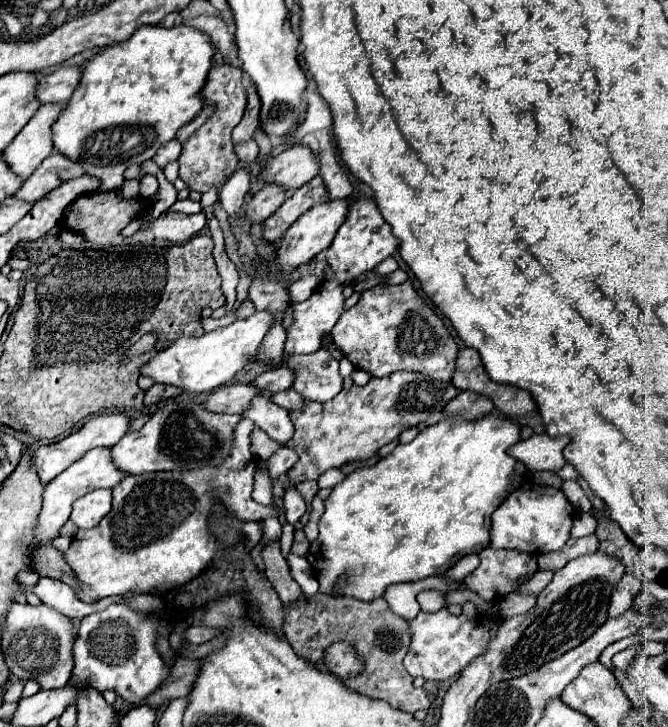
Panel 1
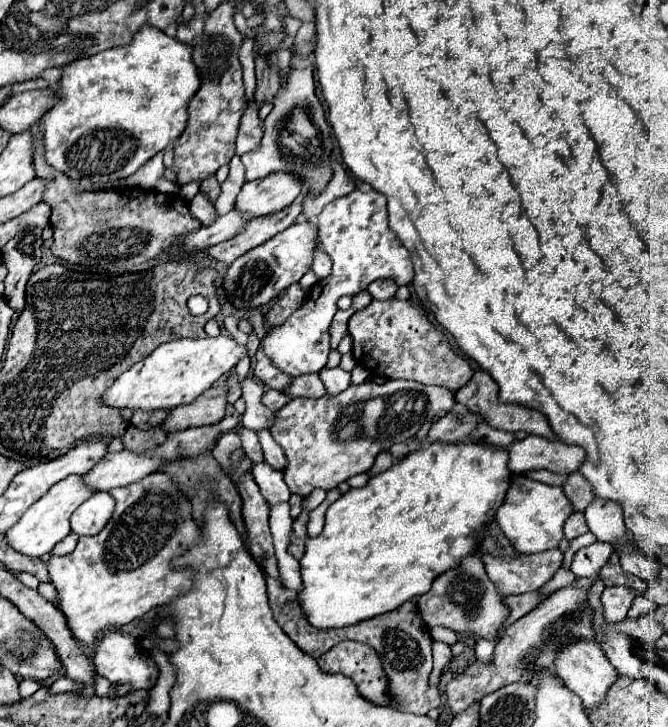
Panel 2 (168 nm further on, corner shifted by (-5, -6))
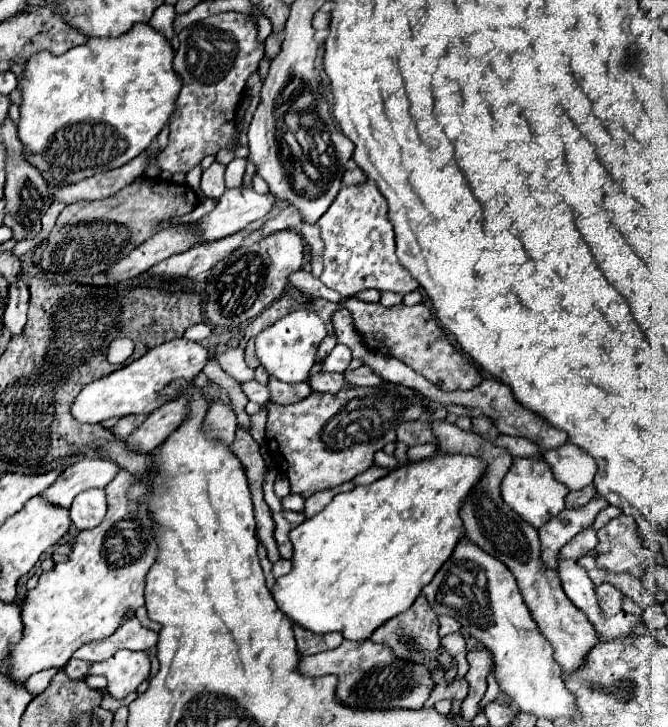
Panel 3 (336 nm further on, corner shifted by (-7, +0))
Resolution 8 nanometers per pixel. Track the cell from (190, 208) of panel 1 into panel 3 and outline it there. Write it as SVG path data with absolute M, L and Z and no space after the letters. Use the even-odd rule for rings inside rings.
M213 163L207 171L203 171L201 177L201 191L205 193L205 197L209 199L219 199L225 191L225 181L223 181L223 173L225 167L219 163Z

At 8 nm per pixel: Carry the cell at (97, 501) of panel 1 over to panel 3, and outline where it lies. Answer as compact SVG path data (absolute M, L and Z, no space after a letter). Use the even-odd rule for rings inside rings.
M89 489L83 491L79 497L73 501L73 525L83 531L83 529L93 529L97 527L107 513L107 501L105 501L105 491L103 489Z

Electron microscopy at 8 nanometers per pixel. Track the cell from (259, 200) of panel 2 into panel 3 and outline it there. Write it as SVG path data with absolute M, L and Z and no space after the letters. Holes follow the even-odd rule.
M247 185L225 189L217 201L215 211L199 221L199 227L203 227L203 241L223 239L245 229L249 223L263 219L275 201L277 197L273 193L259 195L253 191L253 187Z

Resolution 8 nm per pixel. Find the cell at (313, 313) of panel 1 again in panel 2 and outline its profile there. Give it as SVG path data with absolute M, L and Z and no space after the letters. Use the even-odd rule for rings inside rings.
M359 189L345 197L335 199L321 211L319 247L331 257L333 271L329 277L317 281L311 287L309 301L303 303L283 325L271 329L263 339L263 353L271 363L287 373L299 377L307 373L319 373L329 355L329 317L337 311L337 299L343 295L357 295L377 279L393 279L399 287L409 285L413 279L413 263L409 251L397 241L395 233L387 227L387 199L379 191L363 193Z

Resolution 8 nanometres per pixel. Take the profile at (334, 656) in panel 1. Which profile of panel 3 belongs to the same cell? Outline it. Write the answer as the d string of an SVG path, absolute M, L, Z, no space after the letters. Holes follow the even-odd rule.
M343 641L337 649L323 651L317 655L301 657L299 671L309 677L337 675L339 687L337 697L341 703L357 709L421 709L429 697L433 683L425 665L407 663L397 659L387 645L365 641Z

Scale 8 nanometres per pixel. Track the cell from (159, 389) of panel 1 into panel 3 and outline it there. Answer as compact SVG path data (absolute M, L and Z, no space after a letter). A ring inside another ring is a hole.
M125 415L123 419L119 419L119 423L113 427L113 433L119 439L127 439L131 435L131 431L135 431L135 427L139 427L143 421L147 419L147 415Z

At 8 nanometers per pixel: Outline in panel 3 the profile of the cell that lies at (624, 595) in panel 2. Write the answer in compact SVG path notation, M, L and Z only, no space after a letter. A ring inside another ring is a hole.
M603 583L603 585L595 587L595 591L597 591L597 595L601 597L601 599L599 599L599 605L601 605L601 609L603 609L605 615L615 615L615 613L621 611L623 597L625 597L625 595L623 595L621 591L617 591L611 583Z

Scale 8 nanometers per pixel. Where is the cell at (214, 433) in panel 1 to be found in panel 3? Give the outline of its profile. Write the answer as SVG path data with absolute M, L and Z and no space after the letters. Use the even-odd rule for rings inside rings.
M81 457L75 461L67 471L41 495L55 505L71 507L73 499L87 489L93 487L107 487L107 483L121 471L115 461L101 459L101 457Z

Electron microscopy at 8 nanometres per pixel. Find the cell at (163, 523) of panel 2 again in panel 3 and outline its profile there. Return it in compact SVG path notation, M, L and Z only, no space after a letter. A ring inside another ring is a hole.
M119 471L117 477L105 487L107 493L107 515L101 525L95 529L81 531L75 539L75 547L67 561L55 563L53 571L45 571L39 577L39 585L27 591L21 615L23 615L23 639L17 645L11 645L9 657L9 675L17 683L25 683L25 679L43 669L61 669L71 655L89 641L101 641L115 633L127 621L129 611L137 611L145 605L145 575L157 559L157 535L161 527L151 517L147 499L131 501L127 499L127 491L135 485L135 477L129 471Z

